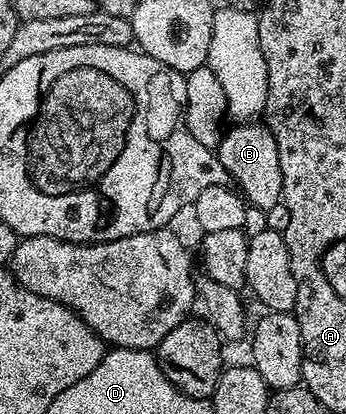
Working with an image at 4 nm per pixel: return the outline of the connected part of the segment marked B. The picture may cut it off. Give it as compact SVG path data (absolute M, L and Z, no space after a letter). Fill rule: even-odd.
M242 121L223 134L216 148L216 163L234 178L233 186L243 199L261 211L272 209L272 205L282 202L282 174L280 173L280 153L276 153L276 141L270 128L258 121Z

